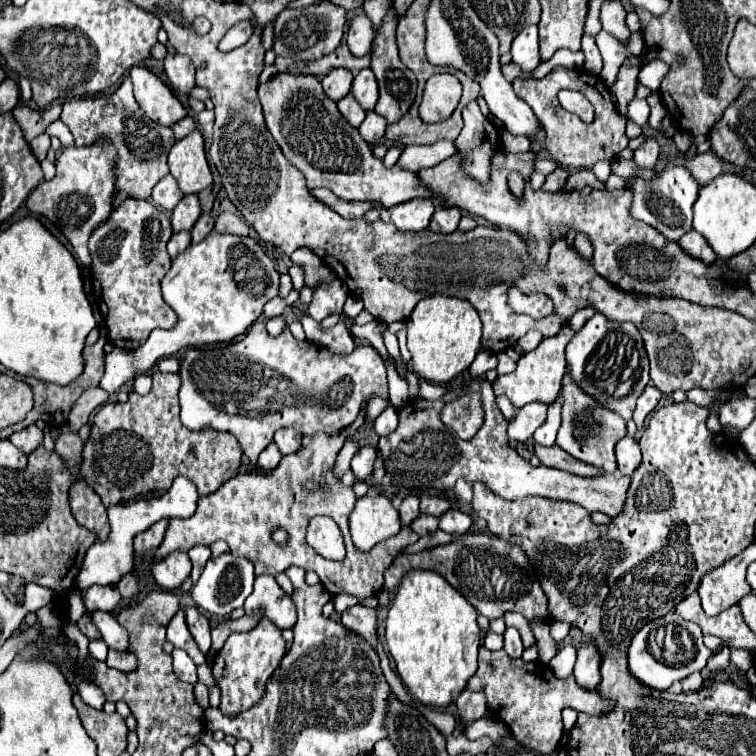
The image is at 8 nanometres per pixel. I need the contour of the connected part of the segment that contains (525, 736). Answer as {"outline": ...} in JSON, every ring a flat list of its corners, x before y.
{"outline":[[484,645,480,647,478,655,478,671,468,681,466,689,482,691,486,695,488,713,506,723,524,747,534,749,542,755,550,755,558,747,558,741,564,733,560,719,562,709,570,707,588,715,600,715,610,709,610,703,602,701,598,697,598,691,586,691,578,687,574,677,558,679,546,665,538,661,524,663,524,659,510,659,504,649,490,651]]}

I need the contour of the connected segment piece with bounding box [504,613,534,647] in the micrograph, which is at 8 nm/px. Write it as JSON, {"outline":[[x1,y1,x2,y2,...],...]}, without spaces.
{"outline":[[504,613,504,621,508,627,516,627,522,635,522,641,524,641,524,647,530,647,534,643,534,635,532,635,532,629,528,625,528,621,518,615,518,613]]}

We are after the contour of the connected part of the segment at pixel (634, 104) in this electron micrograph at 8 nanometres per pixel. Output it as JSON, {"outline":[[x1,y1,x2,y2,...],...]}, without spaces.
{"outline":[[632,99,628,105,628,119,632,119,636,125,644,127,648,123,648,103,645,99]]}

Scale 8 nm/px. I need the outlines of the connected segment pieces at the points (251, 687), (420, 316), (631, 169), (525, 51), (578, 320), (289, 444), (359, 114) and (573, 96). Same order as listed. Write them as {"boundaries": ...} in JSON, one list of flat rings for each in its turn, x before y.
{"boundaries":[[[260,621,252,631,246,633,232,633,224,647,218,651,212,671,218,679,218,685,222,689,222,703,220,709,226,715,236,715,240,711,246,711,254,707,266,689,266,683,270,681,270,673,278,667,278,661,282,661,286,653,286,643,280,635,280,629,270,621]],[[446,295,426,297,414,307,412,315,406,319,406,325,408,349,412,353,412,371,426,381,448,383,452,377,466,371,480,351,482,321,470,301]],[[618,159,612,161,612,171,614,171,616,175,620,175,622,179,630,179,630,177,634,177,634,175,638,175,638,177,646,175,646,171,640,171,638,167,634,167,632,161,618,161]],[[528,25,524,27,516,39,512,41,512,59,514,63,524,71,524,73,532,73,540,63,540,49,538,49,538,27,536,25]],[[584,307,584,309,578,309,578,313,572,317,572,325,576,325,576,331,596,313,594,307]],[[278,429,274,435,274,443,278,445,282,455,290,455,302,445,302,435,294,429]],[[346,95,344,99,340,99,338,101,338,109,340,109,340,113,342,113,342,117,352,125,352,127,360,127,360,123,364,121,364,117,366,117,366,111,358,105,358,101,354,101,354,97,352,95]],[[560,91,558,99,560,99,560,103,562,103,562,107,566,111,576,113,584,123,590,123,592,121,594,109,592,109,590,101,582,93,578,93,578,91]]]}

